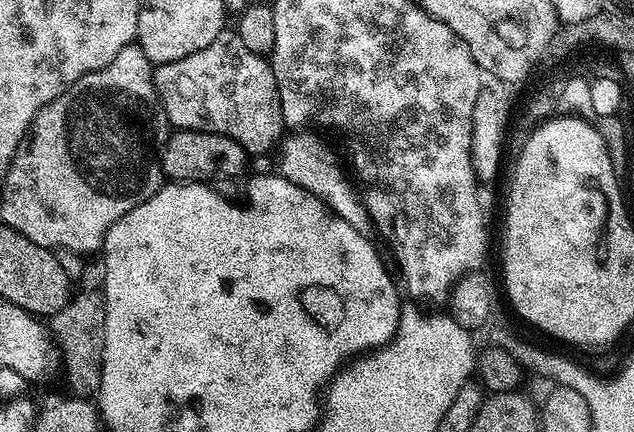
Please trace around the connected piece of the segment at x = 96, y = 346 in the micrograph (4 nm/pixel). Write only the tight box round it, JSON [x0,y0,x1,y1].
[54,291,104,398]

